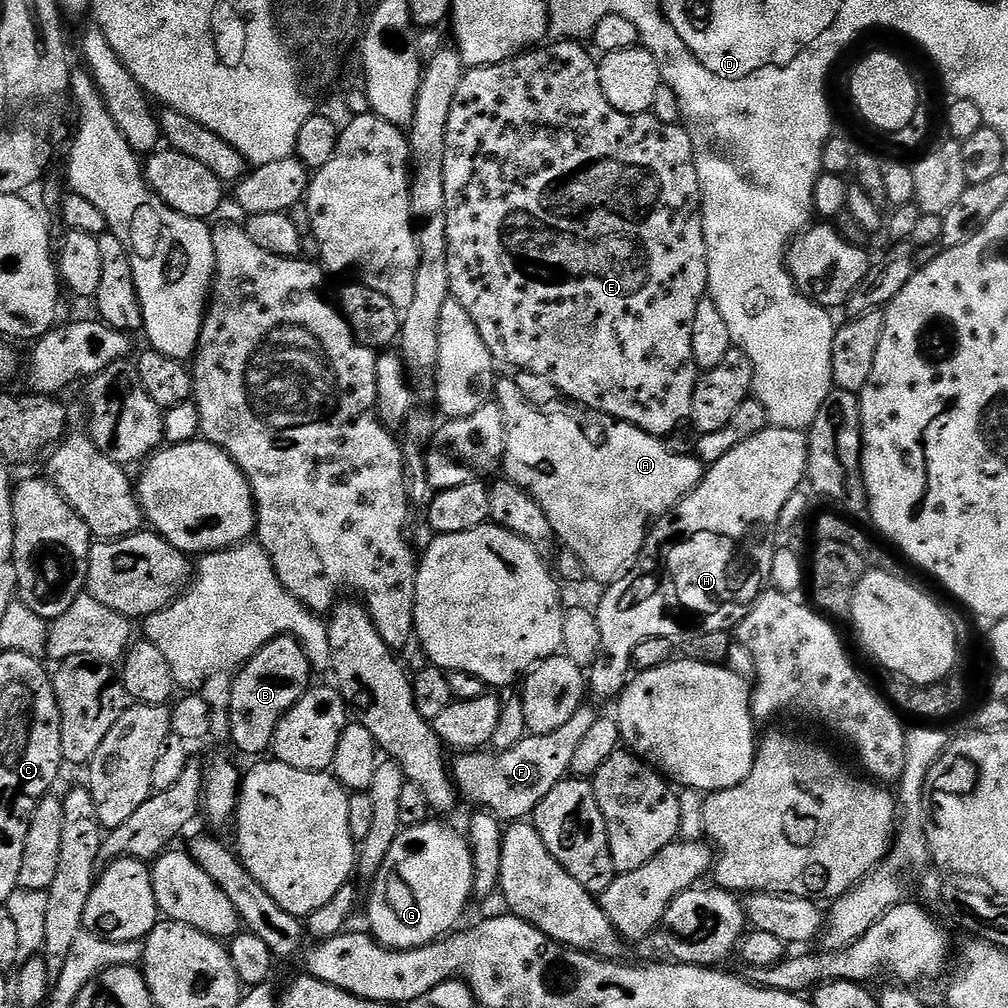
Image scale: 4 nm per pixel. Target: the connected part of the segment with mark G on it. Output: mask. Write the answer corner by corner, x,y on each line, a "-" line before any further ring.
429,822
419,824
413,828
405,828
398,834
398,838
394,838
394,846
390,846
390,850
386,854
386,862
382,866
382,870
377,874
375,880
371,881
370,888
372,893
366,896
366,904
368,900
368,924
371,935
375,936
379,944
383,944
385,948
421,948
432,941
441,939
445,934
451,933
457,927
456,924
460,920
460,915
464,912
464,907
468,904
468,899
473,899
472,883
474,882
474,862
472,861
472,852
469,843
463,835
460,836
448,824
435,824

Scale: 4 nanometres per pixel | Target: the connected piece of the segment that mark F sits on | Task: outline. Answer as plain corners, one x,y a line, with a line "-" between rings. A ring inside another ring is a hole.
581,706
574,714
574,718
570,718
570,722
566,722
566,726
562,726
562,730
554,730
550,734
541,736
529,734
524,737
522,742
518,742
518,746
505,752
477,750
457,755
456,764
454,760
450,772
454,777
459,795
463,799
465,796
470,803
476,804
472,806
479,806
481,809
491,812
501,822
520,822
531,817
535,813
538,802
542,802
542,798
546,798
546,794
550,794
550,790
554,790
554,786
558,786
558,782
571,773
574,753
578,751
583,736
590,731
590,726
594,726
594,722
598,718
598,712
588,707

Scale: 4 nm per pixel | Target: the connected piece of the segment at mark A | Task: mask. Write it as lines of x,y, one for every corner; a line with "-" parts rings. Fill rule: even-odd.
497,379
494,385
494,400
499,404
502,410
502,418
504,419
504,429
506,430
506,446
504,447
504,459
502,468
507,479
512,480
519,488
524,488
538,502
538,506
542,506
542,510
546,510
546,518
550,518
550,526
554,533
555,539
559,541
565,548
569,548
574,554
578,554
578,558
582,558
582,566
588,571
589,577
594,581
597,580
600,586
607,586
613,580
624,575
626,569
635,564
638,559
638,550
643,548
644,540
647,539
650,525
659,520
662,516
667,516
675,509
684,497
688,496
698,485
700,479
704,476
706,468
703,463
695,455
679,456
676,452
671,452
667,448
665,441
658,436
652,436
649,432
643,432
641,428
635,428
633,424
624,424
624,449
621,450
620,456
612,453
612,448
608,444
595,444
590,437
584,433
584,428
576,420
571,420
568,416
551,416
548,412
539,412
534,405
528,404
528,400
524,397
524,392
512,380

